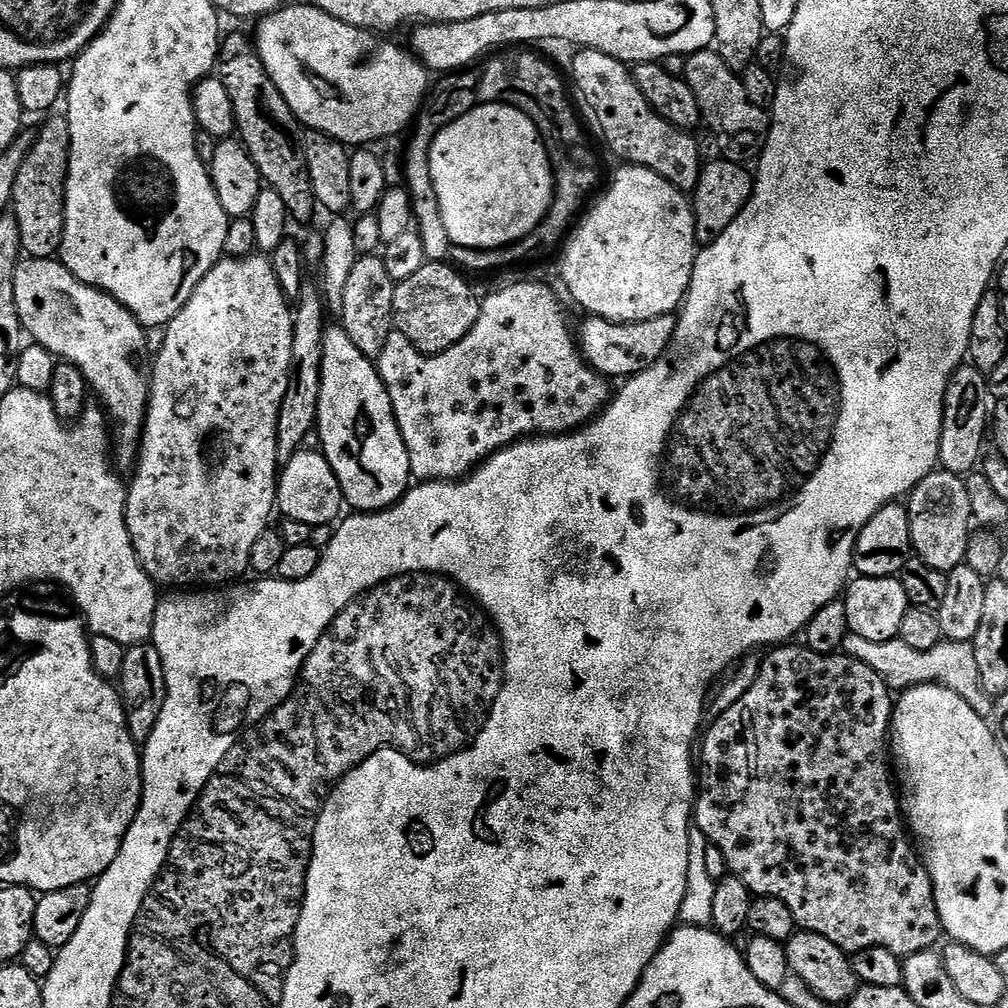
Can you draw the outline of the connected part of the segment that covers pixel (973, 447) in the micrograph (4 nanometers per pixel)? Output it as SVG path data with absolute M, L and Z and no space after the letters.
M971 362L961 364L950 378L944 395L942 434L938 442L938 464L943 471L964 478L981 463L980 450L990 428L990 408L984 405L984 400L986 401L985 373L978 371Z

